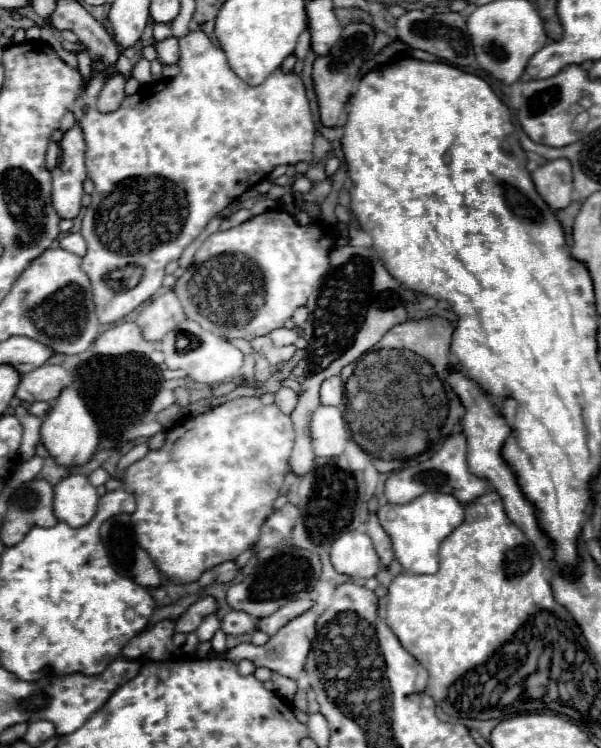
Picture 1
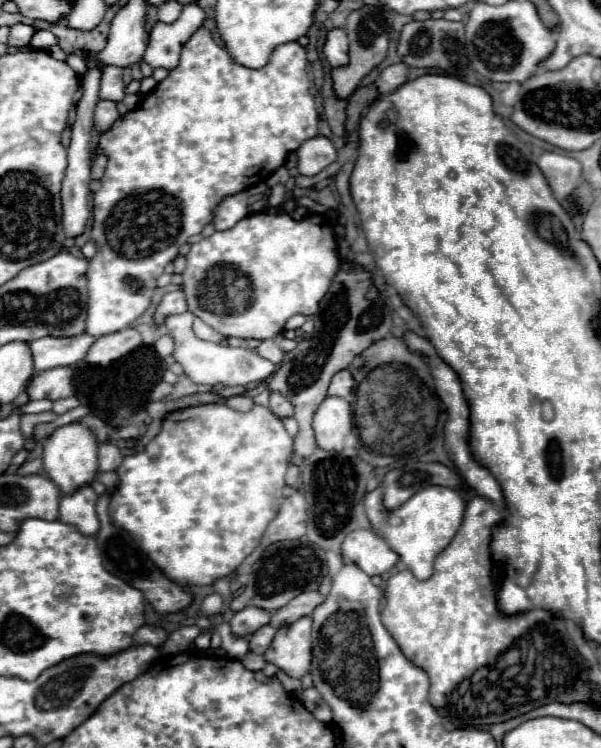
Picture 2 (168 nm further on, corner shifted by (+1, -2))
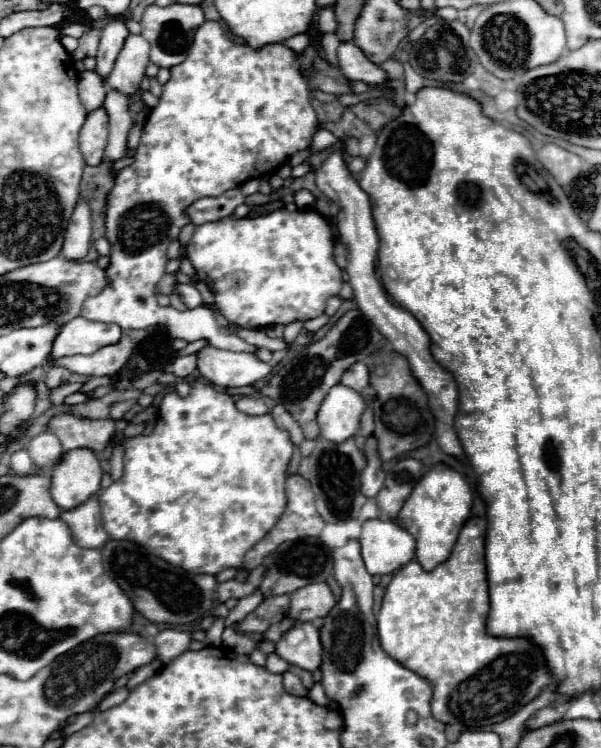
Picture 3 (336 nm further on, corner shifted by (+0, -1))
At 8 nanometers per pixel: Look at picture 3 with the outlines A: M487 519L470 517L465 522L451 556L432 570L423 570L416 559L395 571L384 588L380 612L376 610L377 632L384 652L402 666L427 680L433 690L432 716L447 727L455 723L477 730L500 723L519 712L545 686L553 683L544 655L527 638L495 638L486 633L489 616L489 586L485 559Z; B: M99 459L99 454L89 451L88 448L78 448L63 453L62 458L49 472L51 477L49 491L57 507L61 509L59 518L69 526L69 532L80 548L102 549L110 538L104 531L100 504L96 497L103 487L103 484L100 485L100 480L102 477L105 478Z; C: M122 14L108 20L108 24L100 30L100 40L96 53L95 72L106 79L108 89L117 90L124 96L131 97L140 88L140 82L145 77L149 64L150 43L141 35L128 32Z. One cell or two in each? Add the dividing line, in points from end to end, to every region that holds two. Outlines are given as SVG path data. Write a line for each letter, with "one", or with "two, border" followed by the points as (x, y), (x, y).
A: one
B: two, border (95, 496), (92, 495), (70, 510), (61, 511)
C: two, border (130, 33), (123, 42), (123, 46), (119, 50), (106, 78)

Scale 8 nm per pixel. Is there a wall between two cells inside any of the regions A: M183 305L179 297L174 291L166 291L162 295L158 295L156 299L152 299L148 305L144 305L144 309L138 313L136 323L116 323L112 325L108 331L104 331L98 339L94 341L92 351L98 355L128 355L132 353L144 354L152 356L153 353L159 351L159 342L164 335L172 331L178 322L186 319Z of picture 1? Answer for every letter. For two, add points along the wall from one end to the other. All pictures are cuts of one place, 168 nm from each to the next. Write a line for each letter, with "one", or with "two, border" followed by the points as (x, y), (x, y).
A: two, border (136, 323), (140, 333), (145, 338), (149, 341), (158, 342)

